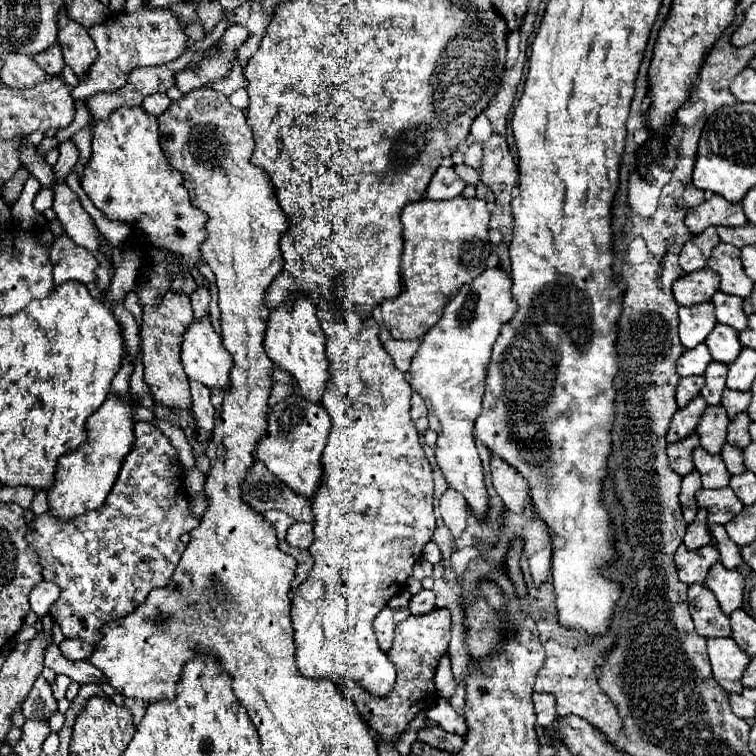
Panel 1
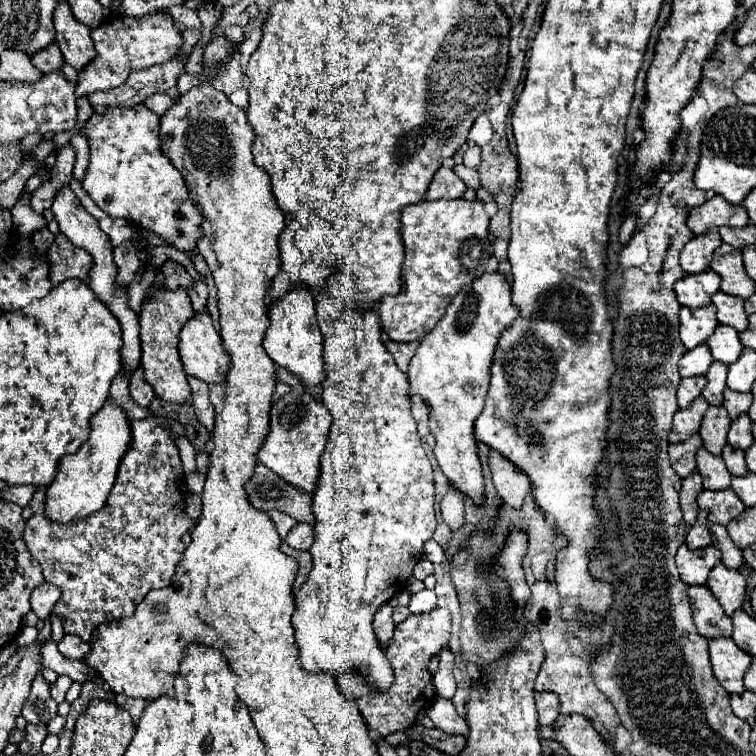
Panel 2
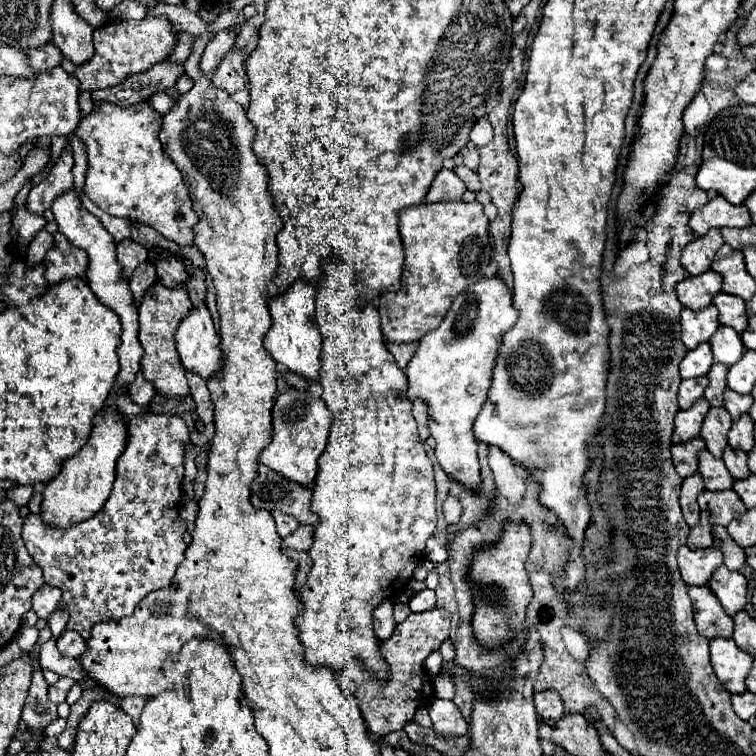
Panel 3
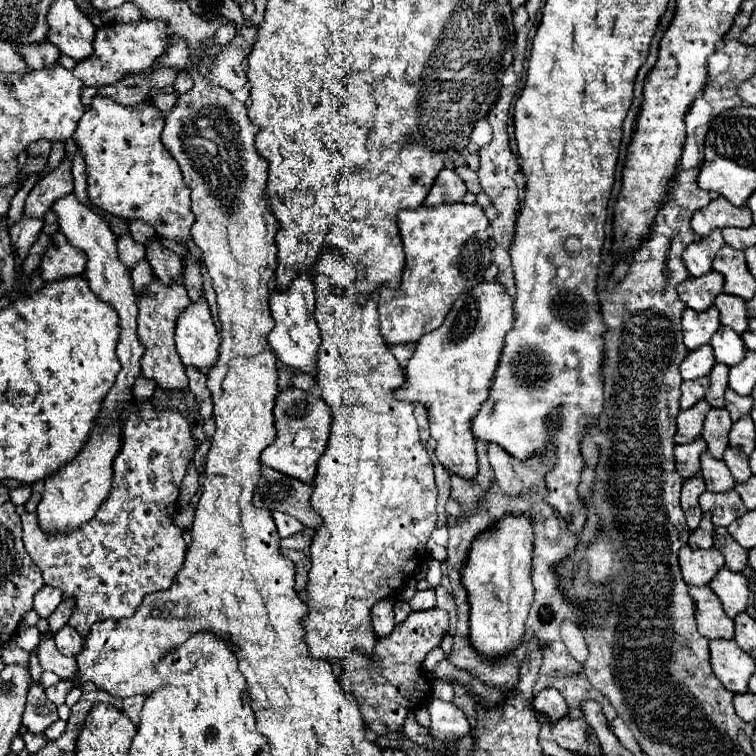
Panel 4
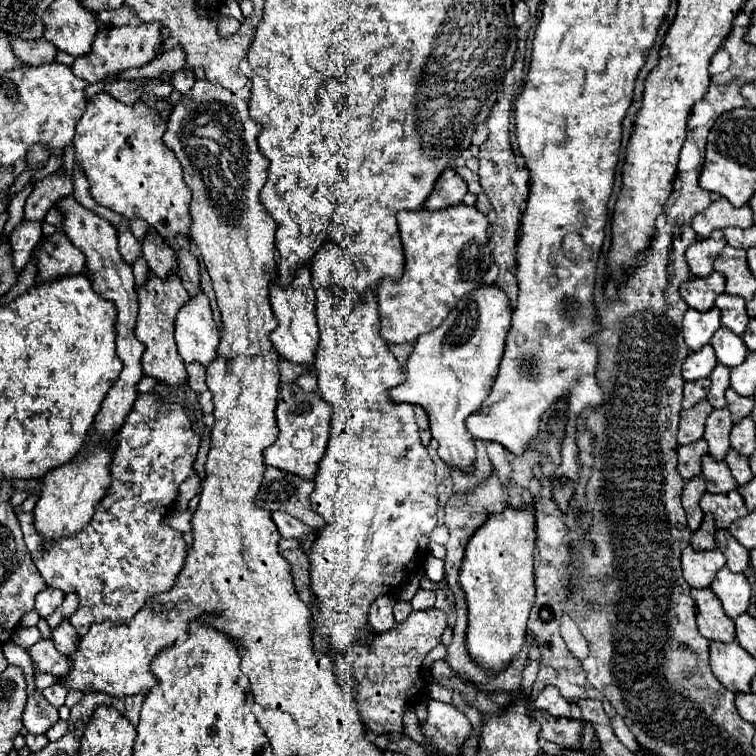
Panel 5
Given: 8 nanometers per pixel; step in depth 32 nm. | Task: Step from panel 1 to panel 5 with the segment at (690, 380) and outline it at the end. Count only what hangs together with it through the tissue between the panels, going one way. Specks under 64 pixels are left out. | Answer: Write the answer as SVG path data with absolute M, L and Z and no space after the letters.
M708 378L686 382L686 384L684 384L684 398L682 398L682 408L684 408L684 410L688 410L688 408L692 408L694 404L698 404L700 400L706 400L708 388L710 388L710 380L708 380Z

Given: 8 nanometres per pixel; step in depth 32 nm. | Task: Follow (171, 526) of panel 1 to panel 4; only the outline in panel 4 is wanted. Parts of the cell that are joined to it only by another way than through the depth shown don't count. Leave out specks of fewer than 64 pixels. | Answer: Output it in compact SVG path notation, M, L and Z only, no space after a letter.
M140 402L138 406L140 412L130 414L122 428L122 450L114 460L112 492L90 522L76 530L51 535L40 528L36 514L22 516L22 540L34 564L42 570L44 582L48 586L60 588L64 600L76 600L76 606L70 616L70 628L78 630L80 636L88 636L90 626L94 622L110 618L130 618L146 594L166 590L172 584L176 572L184 562L184 530L172 524L172 518L176 514L180 484L186 476L186 466L194 454L196 442L182 414L172 410L156 412L152 402Z

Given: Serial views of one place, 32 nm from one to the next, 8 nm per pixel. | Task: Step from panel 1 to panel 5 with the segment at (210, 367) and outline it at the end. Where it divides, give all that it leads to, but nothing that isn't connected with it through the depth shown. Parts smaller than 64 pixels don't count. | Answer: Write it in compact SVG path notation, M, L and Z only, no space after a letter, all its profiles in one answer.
M200 292L196 298L192 298L186 306L180 308L180 314L176 316L176 344L178 354L182 356L184 364L198 362L202 366L208 366L216 358L216 348L220 342L220 332L212 320L212 310L208 304L208 298L204 292Z

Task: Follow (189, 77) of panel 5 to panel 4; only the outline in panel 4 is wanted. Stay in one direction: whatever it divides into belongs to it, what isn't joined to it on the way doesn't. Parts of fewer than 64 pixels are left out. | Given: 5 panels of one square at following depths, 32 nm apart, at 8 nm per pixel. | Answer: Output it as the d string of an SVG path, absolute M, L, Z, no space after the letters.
M182 69L179 71L176 80L174 81L173 87L176 92L180 92L180 94L184 94L184 92L188 92L190 88L194 85L194 81L186 69Z

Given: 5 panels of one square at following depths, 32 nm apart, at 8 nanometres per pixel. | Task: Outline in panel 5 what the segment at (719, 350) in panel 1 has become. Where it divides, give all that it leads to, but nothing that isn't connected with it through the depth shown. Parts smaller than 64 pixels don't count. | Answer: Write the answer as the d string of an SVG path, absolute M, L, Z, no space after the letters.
M724 326L720 330L716 330L716 334L712 336L710 344L712 344L714 352L716 352L718 362L724 364L724 366L730 366L730 368L742 364L746 354L748 354L748 348L742 342L742 338L732 334L732 330L728 330Z

